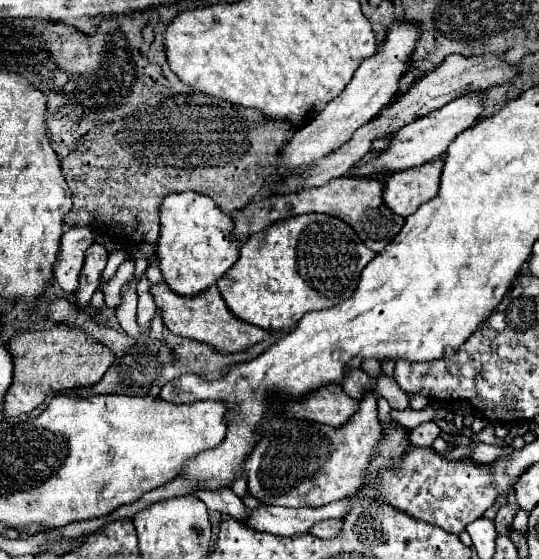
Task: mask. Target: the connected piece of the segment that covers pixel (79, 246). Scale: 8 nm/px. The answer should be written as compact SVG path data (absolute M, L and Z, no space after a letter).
M68 226L60 238L58 260L52 268L54 282L64 290L74 294L78 288L78 276L84 266L86 248L94 242L94 234L88 226Z

